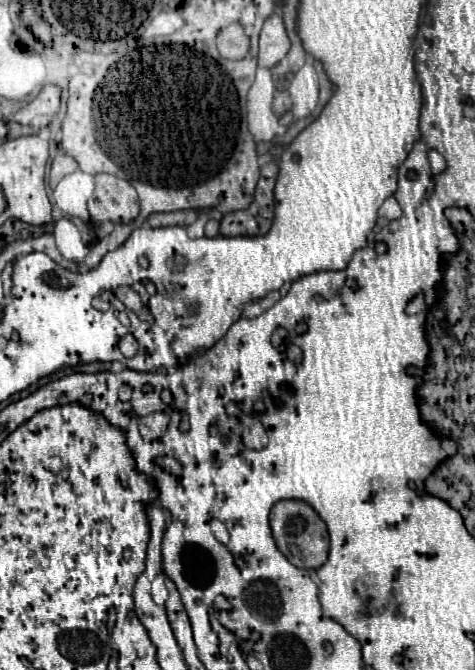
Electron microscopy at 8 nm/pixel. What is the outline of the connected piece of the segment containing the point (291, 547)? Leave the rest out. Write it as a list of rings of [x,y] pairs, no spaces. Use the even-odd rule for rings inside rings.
[[[281,500],[271,508],[269,524],[277,548],[287,556],[287,560],[301,570],[317,570],[327,562],[329,556],[329,534],[325,522],[317,512],[299,500]]]

